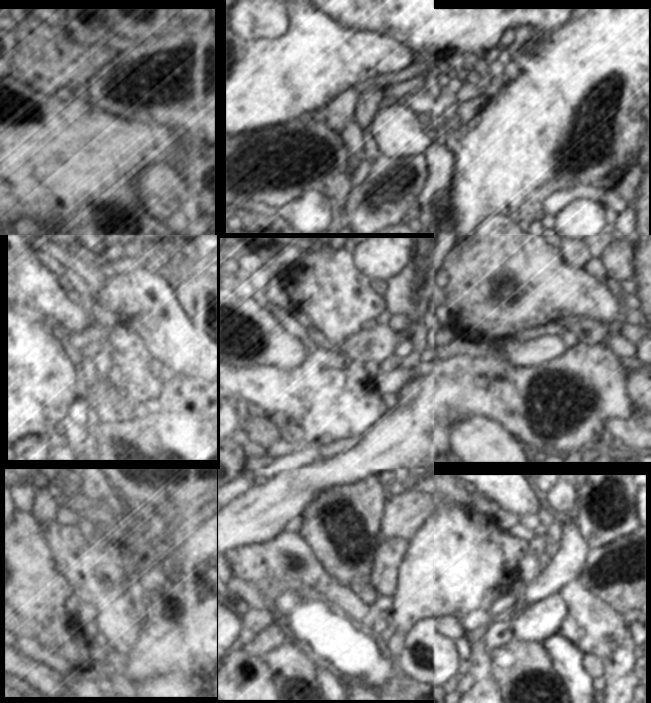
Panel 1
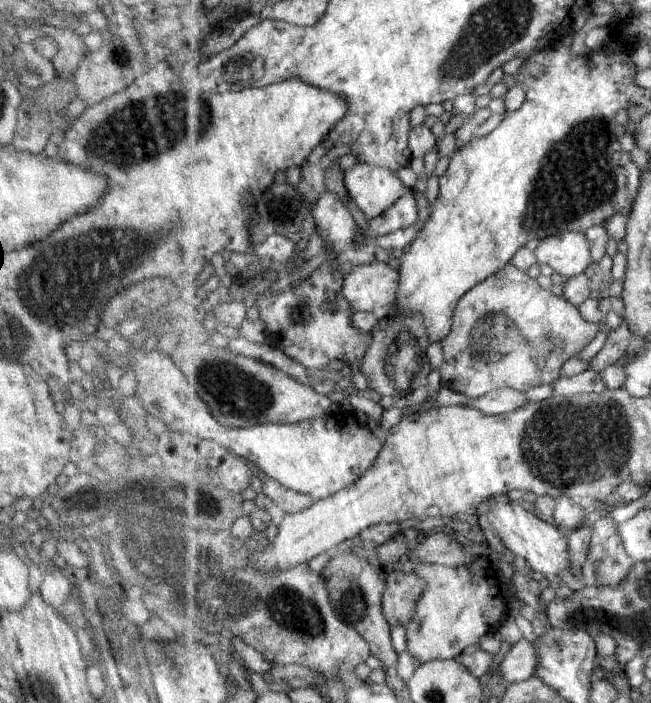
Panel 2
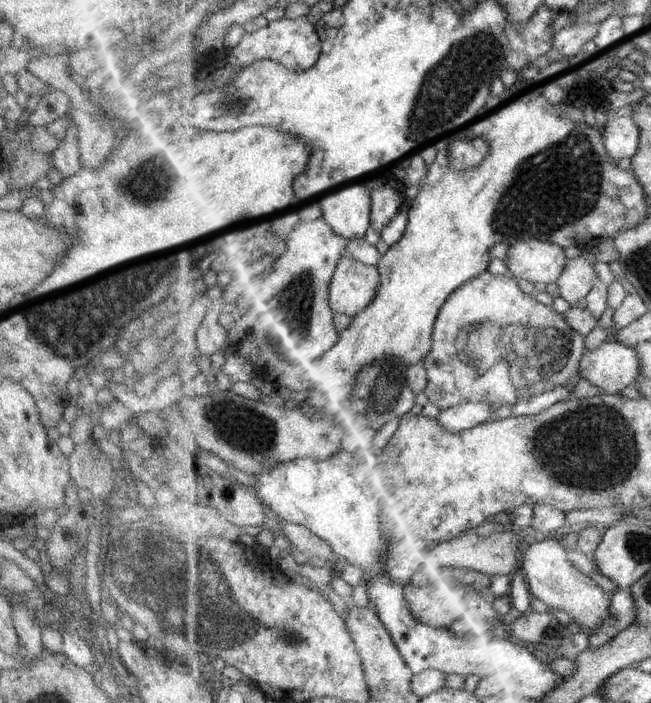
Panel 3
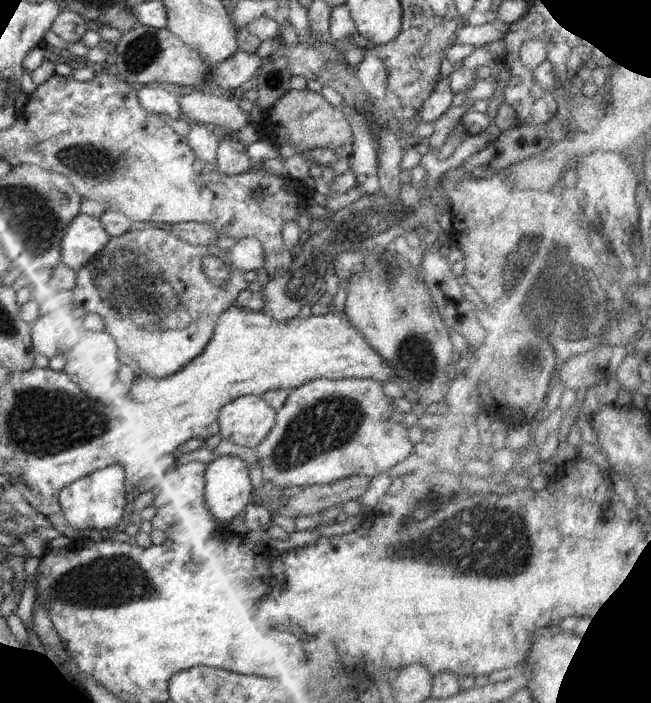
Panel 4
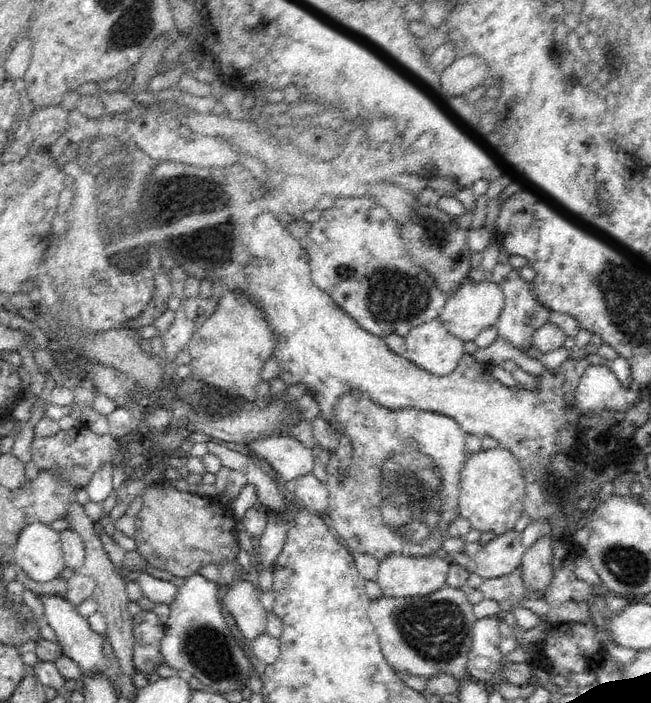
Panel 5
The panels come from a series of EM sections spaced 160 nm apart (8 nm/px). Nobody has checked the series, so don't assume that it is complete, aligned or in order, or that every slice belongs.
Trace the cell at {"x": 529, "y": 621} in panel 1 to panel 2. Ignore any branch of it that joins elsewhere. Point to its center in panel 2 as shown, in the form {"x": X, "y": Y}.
{"x": 519, "y": 664}

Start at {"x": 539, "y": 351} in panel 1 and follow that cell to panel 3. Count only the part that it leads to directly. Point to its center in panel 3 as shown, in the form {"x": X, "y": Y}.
{"x": 462, "y": 418}

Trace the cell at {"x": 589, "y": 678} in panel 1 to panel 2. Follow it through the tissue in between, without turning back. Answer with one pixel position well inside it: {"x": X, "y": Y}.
{"x": 567, "y": 660}

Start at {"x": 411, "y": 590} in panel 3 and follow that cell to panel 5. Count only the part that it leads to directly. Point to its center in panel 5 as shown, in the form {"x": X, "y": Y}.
{"x": 178, "y": 532}

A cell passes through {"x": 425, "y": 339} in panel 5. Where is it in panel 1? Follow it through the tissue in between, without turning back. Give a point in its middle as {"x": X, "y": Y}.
{"x": 382, "y": 256}

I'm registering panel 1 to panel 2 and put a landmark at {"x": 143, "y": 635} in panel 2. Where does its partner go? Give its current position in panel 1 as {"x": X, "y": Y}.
{"x": 141, "y": 576}

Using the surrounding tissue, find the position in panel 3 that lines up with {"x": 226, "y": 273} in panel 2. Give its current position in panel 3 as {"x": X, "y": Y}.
{"x": 220, "y": 294}

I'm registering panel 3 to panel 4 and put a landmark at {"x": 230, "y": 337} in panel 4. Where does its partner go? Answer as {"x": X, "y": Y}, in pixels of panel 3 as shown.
{"x": 410, "y": 349}

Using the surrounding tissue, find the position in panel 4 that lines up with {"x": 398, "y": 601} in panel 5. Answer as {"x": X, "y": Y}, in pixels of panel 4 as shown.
{"x": 86, "y": 221}

